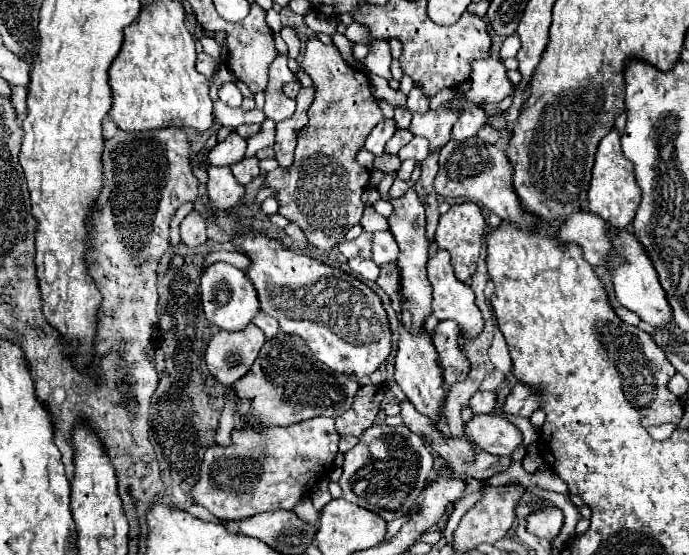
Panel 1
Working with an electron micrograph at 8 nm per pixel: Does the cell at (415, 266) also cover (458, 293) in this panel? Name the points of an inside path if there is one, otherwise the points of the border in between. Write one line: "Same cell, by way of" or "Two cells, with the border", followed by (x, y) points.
Two cells, with the border (431, 249), (429, 250), (426, 271), (427, 278), (429, 279), (429, 282), (432, 286), (432, 314)

